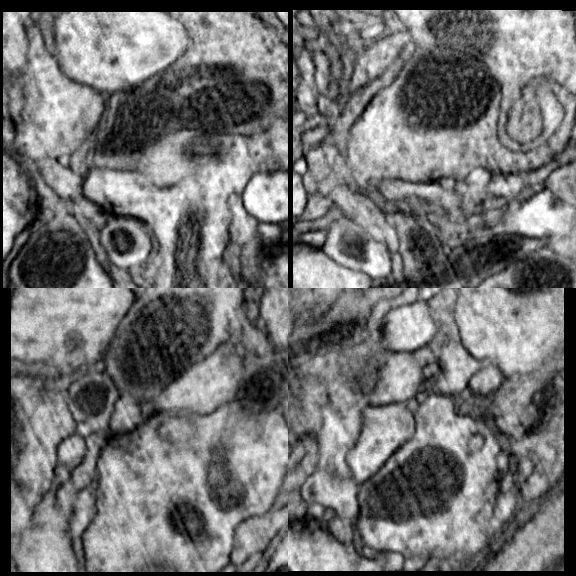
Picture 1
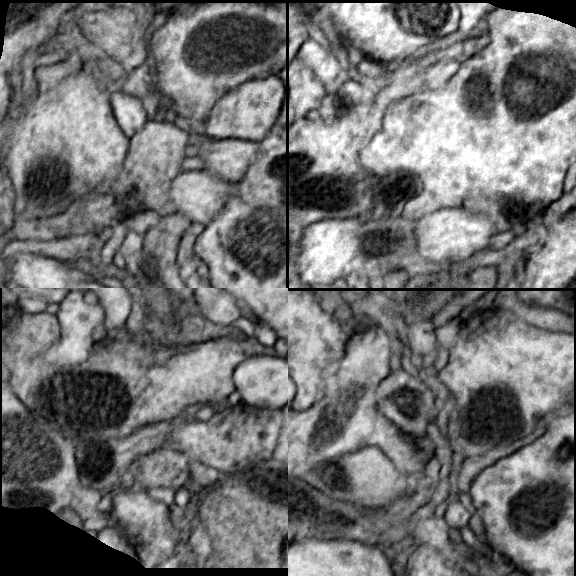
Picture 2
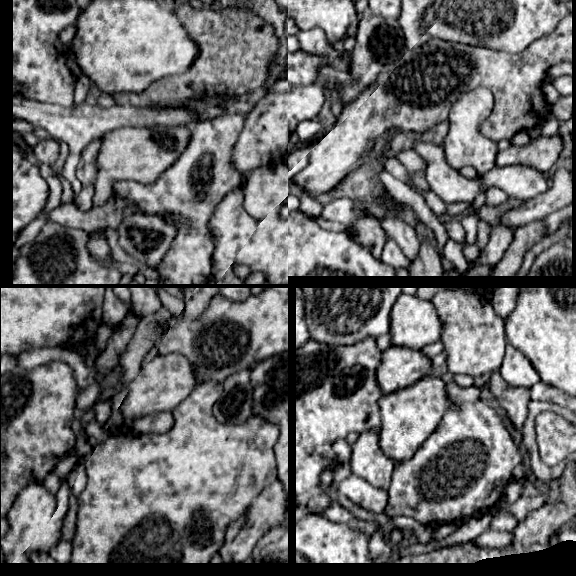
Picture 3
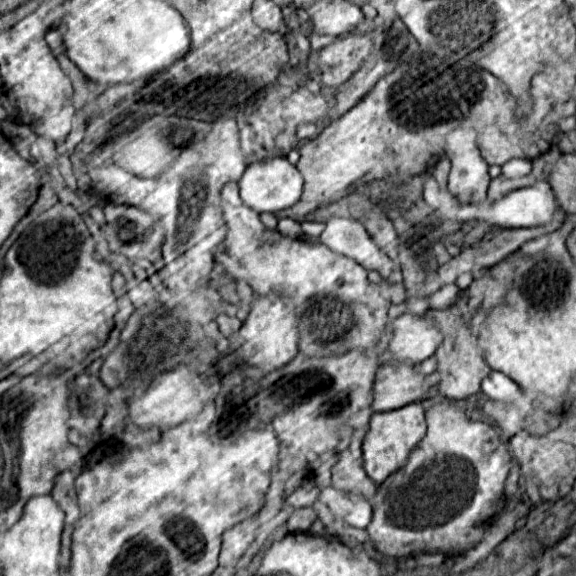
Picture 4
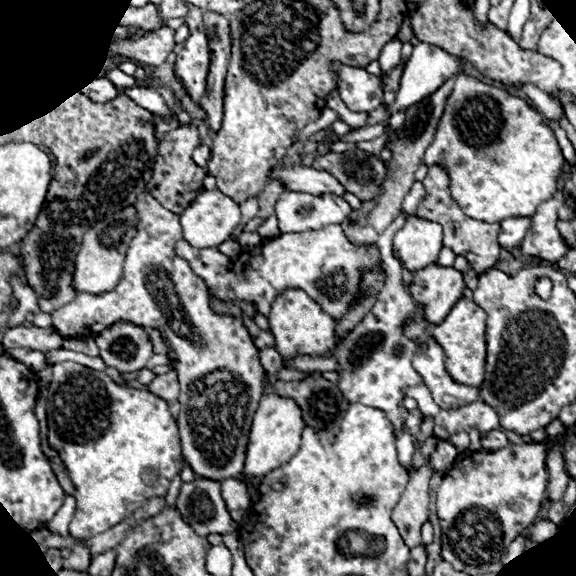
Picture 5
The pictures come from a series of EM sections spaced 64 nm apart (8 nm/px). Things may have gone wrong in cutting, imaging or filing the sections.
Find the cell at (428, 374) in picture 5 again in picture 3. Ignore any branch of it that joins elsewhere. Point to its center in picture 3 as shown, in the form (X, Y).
(368, 463)

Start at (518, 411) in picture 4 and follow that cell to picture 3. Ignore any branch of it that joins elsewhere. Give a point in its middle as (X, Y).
(514, 401)

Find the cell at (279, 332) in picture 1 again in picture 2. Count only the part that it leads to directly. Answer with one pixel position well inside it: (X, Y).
(332, 247)

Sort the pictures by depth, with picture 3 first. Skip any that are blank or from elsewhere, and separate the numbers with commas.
3, 2, 4, 5, 1

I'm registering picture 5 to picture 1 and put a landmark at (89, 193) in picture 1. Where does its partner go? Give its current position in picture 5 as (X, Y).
(65, 332)

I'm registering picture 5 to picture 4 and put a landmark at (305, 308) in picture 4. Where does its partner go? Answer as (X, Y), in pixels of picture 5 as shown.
(314, 293)

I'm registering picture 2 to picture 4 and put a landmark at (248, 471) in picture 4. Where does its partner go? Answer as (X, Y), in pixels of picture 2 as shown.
(396, 137)

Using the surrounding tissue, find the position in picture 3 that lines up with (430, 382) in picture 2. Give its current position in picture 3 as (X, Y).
(123, 265)

